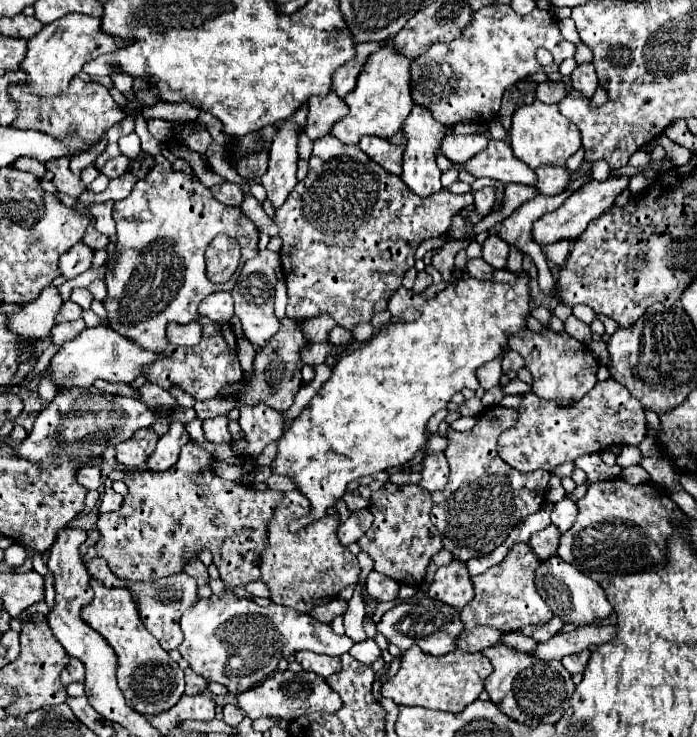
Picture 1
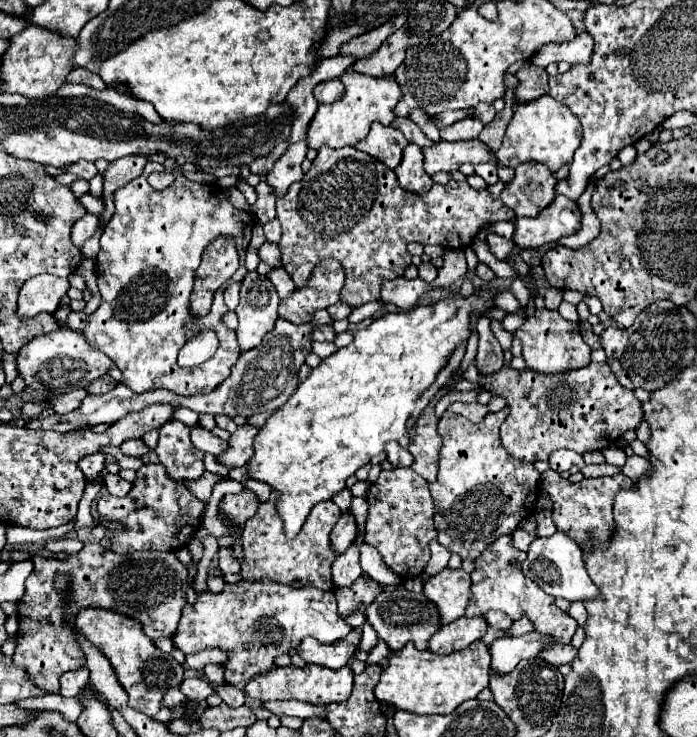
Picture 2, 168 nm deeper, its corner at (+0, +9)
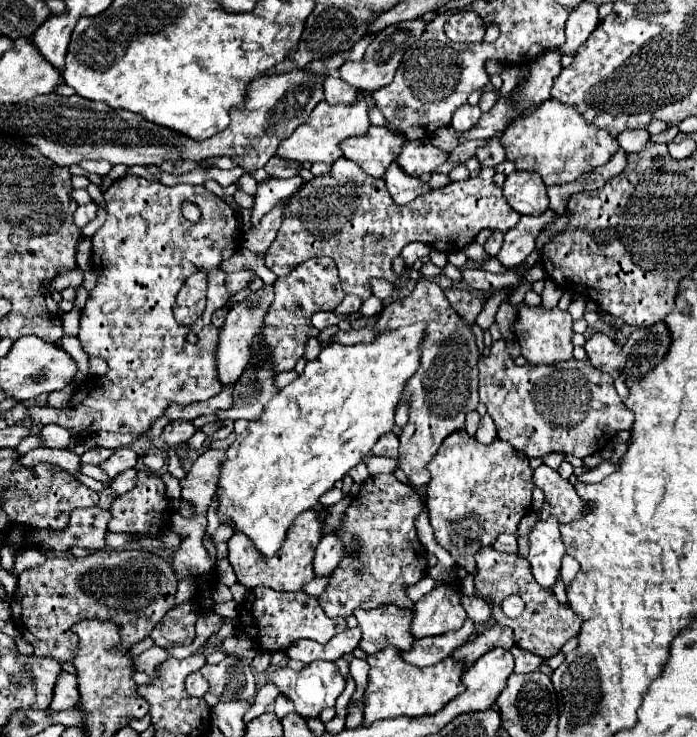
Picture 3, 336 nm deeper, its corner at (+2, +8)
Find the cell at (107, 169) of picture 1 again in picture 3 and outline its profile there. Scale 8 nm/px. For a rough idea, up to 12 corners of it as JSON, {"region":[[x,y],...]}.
{"region":[[87,161],[79,163],[87,173],[109,175],[113,163]]}

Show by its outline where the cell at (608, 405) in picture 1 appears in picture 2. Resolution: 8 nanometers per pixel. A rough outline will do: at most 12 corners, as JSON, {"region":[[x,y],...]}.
{"region":[[505,364],[501,444],[521,462],[603,450],[643,420],[607,364]]}

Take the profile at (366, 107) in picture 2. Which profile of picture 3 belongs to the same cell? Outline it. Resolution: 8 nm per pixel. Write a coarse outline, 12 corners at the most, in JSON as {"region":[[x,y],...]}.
{"region":[[321,101],[275,155],[295,163],[333,163],[339,143],[365,133],[357,105]]}

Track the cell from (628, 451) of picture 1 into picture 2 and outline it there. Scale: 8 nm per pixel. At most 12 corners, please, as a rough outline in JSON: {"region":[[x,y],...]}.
{"region":[[615,444],[603,450],[605,462],[623,466],[627,454]]}

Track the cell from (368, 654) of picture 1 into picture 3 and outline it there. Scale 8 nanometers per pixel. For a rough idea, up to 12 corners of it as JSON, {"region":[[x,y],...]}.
{"region":[[331,661],[269,677],[303,719],[333,707],[345,681]]}

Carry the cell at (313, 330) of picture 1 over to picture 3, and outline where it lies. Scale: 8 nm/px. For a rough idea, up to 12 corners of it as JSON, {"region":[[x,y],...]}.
{"region":[[347,295],[335,313],[355,313],[363,301],[357,295]]}

